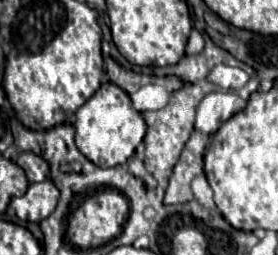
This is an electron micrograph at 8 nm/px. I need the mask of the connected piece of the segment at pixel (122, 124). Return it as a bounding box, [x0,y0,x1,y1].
[75,82,146,168]

